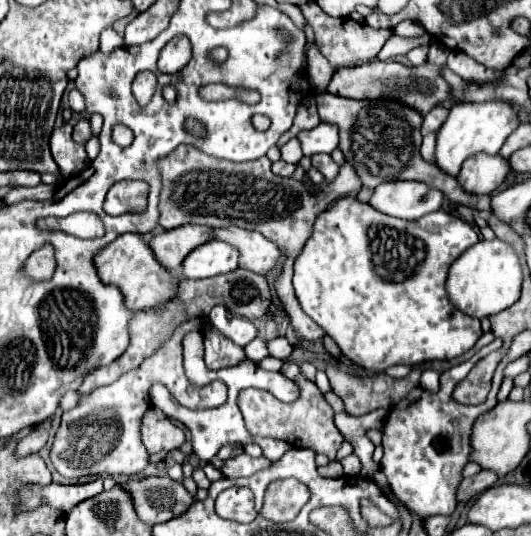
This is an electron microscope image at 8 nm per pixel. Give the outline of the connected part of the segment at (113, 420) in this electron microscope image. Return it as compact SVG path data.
M192 318L176 328L172 338L146 358L138 368L122 374L110 386L100 386L84 396L80 404L62 414L60 428L50 450L50 460L54 468L66 478L82 476L134 476L148 466L148 452L140 440L140 426L146 410L150 408L150 386L154 382L164 384L172 396L186 408L212 408L226 402L226 386L212 382L204 388L194 388L184 378L182 368L182 340L195 328L204 329L208 320Z

